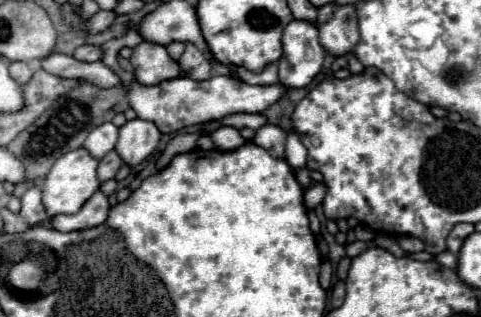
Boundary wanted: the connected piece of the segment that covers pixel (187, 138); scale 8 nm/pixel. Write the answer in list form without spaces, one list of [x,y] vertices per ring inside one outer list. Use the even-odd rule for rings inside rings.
[[[197,131],[197,133],[179,133],[179,135],[175,135],[175,137],[167,143],[167,147],[165,147],[165,151],[161,153],[161,157],[157,159],[157,169],[165,169],[175,155],[193,151],[193,149],[195,149],[195,143],[197,143],[197,139],[199,139],[201,135],[203,135],[203,133],[199,133],[199,131]]]

